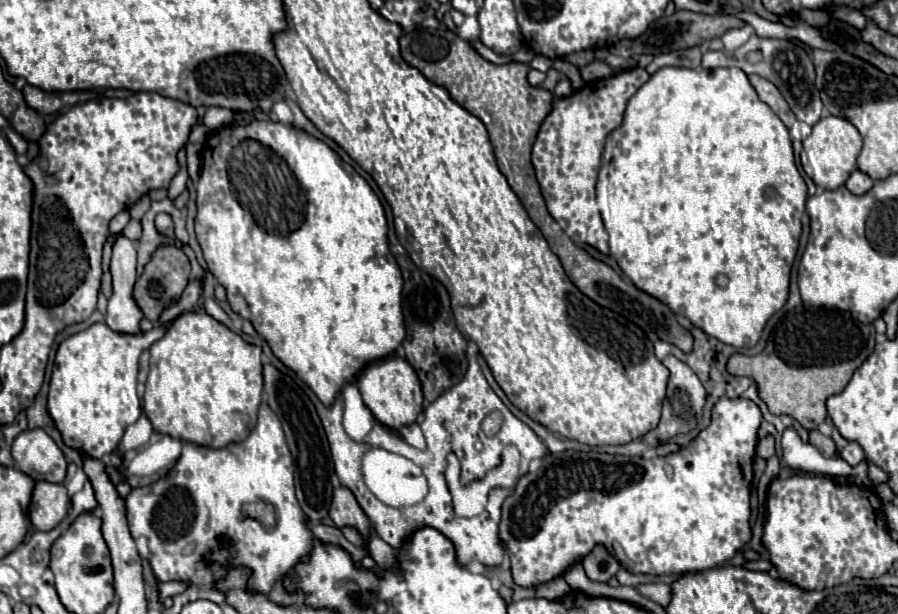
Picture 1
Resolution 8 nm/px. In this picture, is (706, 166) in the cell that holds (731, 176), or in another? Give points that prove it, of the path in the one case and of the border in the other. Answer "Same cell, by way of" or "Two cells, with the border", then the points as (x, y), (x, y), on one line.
Same cell, by way of (712, 180)

